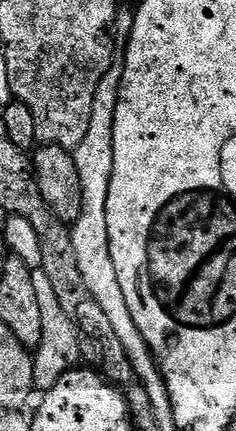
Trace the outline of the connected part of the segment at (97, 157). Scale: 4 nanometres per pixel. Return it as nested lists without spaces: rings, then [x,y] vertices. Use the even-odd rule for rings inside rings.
[[[113,62],[110,70],[106,70],[102,82],[98,82],[86,138],[82,138],[82,142],[74,150],[78,178],[82,182],[82,206],[78,218],[70,225],[70,233],[73,256],[78,264],[82,282],[86,284],[86,290],[90,292],[94,302],[102,308],[106,318],[110,318],[110,323],[114,325],[114,334],[118,334],[122,346],[126,346],[126,358],[130,358],[130,366],[134,366],[134,374],[140,381],[140,387],[147,388],[152,395],[158,396],[163,393],[160,369],[157,368],[138,326],[134,326],[134,318],[130,318],[130,310],[126,306],[122,286],[118,286],[118,270],[114,270],[114,260],[110,258],[108,245],[106,198],[110,194],[110,178],[114,170],[114,110],[118,102],[120,79],[123,73],[123,63]]]

